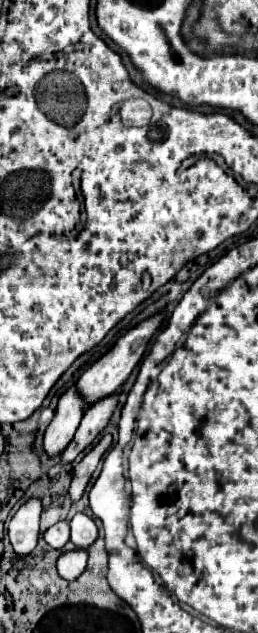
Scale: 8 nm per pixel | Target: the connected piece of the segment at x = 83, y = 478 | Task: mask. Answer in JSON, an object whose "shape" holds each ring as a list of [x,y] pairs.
{"shape":[[[104,434],[100,438],[100,442],[82,458],[82,462],[78,462],[74,466],[74,478],[72,478],[72,484],[70,484],[72,502],[78,502],[82,498],[82,494],[84,494],[84,490],[86,490],[86,486],[88,486],[88,482],[90,482],[90,478],[92,478],[96,466],[98,466],[98,462],[100,462],[100,458],[110,448],[110,444],[112,444],[112,436]]]}

